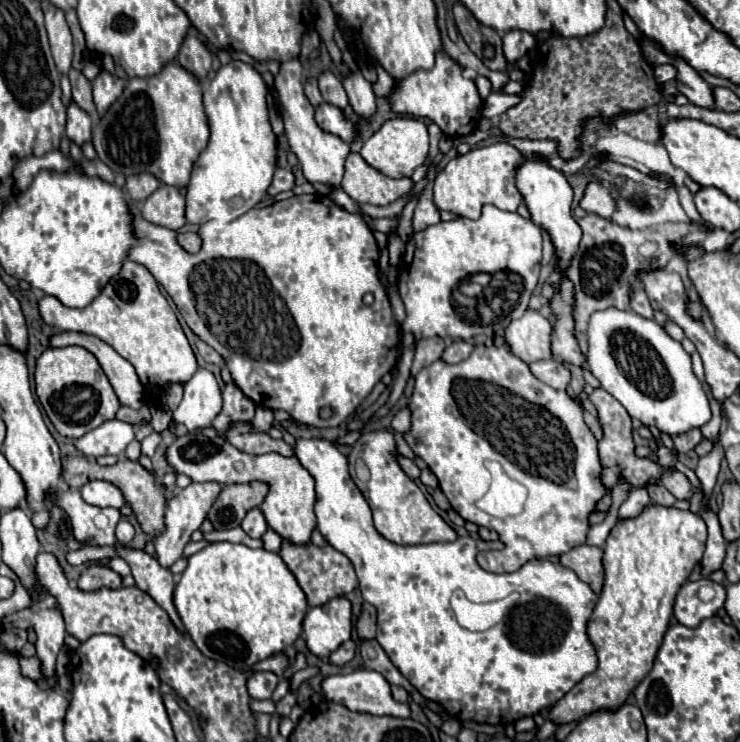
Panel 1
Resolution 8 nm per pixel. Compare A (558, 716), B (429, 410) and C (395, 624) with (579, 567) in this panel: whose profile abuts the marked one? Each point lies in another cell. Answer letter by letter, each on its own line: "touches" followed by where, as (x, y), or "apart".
A: touches (603, 570)
B: touches (571, 549)
C: touches (578, 577)

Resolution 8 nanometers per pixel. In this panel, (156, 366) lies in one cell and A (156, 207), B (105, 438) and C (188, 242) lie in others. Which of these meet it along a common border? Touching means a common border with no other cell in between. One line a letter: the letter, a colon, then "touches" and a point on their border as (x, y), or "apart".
A: apart
B: apart
C: apart

